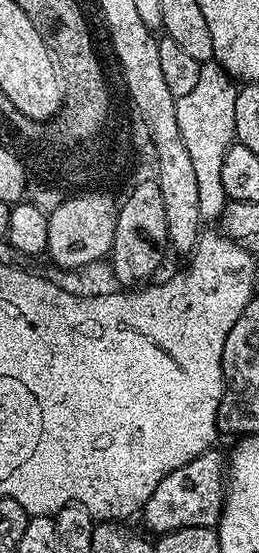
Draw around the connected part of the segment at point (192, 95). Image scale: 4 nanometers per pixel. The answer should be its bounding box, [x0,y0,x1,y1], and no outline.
[176,60,237,219]

